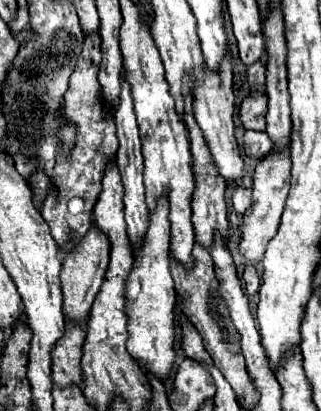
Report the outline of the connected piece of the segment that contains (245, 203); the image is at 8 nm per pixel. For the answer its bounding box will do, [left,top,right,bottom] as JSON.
[233,186,251,214]

